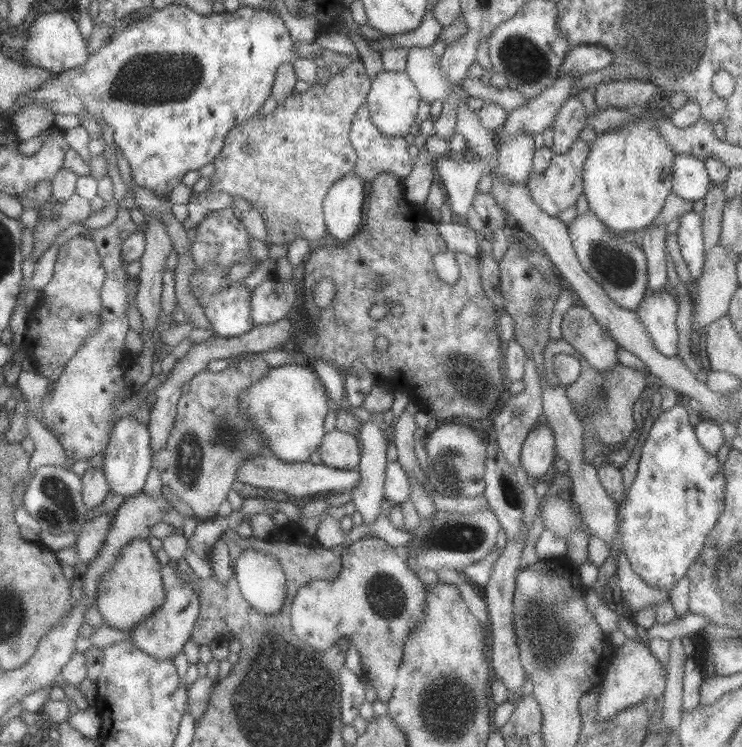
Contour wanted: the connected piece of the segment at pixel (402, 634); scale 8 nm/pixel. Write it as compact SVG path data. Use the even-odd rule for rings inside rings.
M371 537L346 547L340 578L336 580L318 578L300 588L290 612L290 619L294 635L320 652L335 648L342 637L351 639L352 644L362 653L366 675L376 688L377 700L386 703L393 696L404 643L414 627L424 621L428 604L429 587L424 585L416 572L408 567L405 556L399 549L388 546L384 540Z

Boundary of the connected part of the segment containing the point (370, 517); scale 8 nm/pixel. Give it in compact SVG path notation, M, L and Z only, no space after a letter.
M368 421L361 428L360 436L363 447L363 458L360 469L362 469L362 480L352 493L354 504L362 514L366 526L374 526L380 518L380 502L384 500L384 474L386 474L386 440L382 436L382 430L378 428L378 421Z

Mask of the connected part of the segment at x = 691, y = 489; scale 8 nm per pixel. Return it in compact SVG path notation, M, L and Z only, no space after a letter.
M682 401L674 407L659 413L658 418L653 422L651 430L644 442L644 446L642 446L642 454L640 454L640 462L638 462L638 474L636 474L636 478L634 478L632 487L625 496L622 506L618 508L618 530L620 530L622 538L622 557L629 560L631 569L638 574L638 576L642 577L642 580L646 582L648 587L654 587L654 589L660 591L670 591L670 589L678 583L680 578L687 576L687 570L693 565L693 562L697 560L709 533L713 530L713 527L724 511L726 480L723 474L723 468L720 468L722 464L718 462L718 458L716 458L715 454L708 454L708 451L700 446L695 433L695 416L691 410L691 406Z

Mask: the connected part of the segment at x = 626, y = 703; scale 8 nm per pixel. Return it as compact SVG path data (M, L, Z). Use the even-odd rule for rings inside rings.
M627 639L623 645L616 647L615 655L608 665L602 682L602 690L597 704L597 721L617 715L625 708L640 703L653 703L660 699L665 691L667 670L652 654L647 641Z

